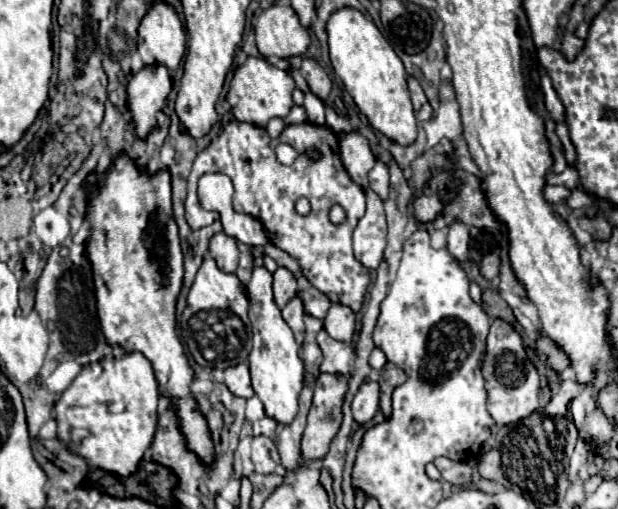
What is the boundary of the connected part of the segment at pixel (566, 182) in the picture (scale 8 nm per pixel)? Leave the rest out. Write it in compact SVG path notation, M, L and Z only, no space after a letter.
M568 166L561 174L547 173L546 183L548 185L563 185L569 189L576 188L579 183L579 175L575 166Z

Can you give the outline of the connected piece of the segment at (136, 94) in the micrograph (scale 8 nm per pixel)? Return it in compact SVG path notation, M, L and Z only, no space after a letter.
M145 66L129 78L127 102L133 116L137 138L145 140L157 126L157 112L165 108L171 92L171 78L165 66Z

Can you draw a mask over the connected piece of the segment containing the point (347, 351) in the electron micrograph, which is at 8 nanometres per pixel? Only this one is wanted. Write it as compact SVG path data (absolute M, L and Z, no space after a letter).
M325 330L317 334L317 342L323 350L323 364L321 372L331 372L331 374L347 374L353 368L355 362L355 350L351 344L333 340Z

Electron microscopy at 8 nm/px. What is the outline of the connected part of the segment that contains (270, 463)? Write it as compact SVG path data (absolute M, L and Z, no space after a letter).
M255 436L251 446L251 460L255 464L257 474L271 474L279 462L275 442L267 436Z

